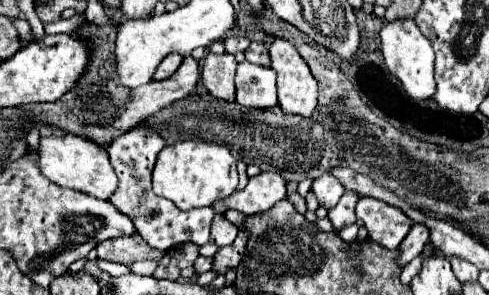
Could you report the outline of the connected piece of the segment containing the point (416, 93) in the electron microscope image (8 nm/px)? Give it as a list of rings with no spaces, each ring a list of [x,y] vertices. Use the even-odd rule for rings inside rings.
[[[412,19],[386,23],[386,27],[380,31],[382,39],[382,53],[388,71],[402,83],[406,95],[414,101],[426,101],[434,97],[436,93],[436,81],[434,81],[434,49],[430,41],[420,33],[416,23]]]

